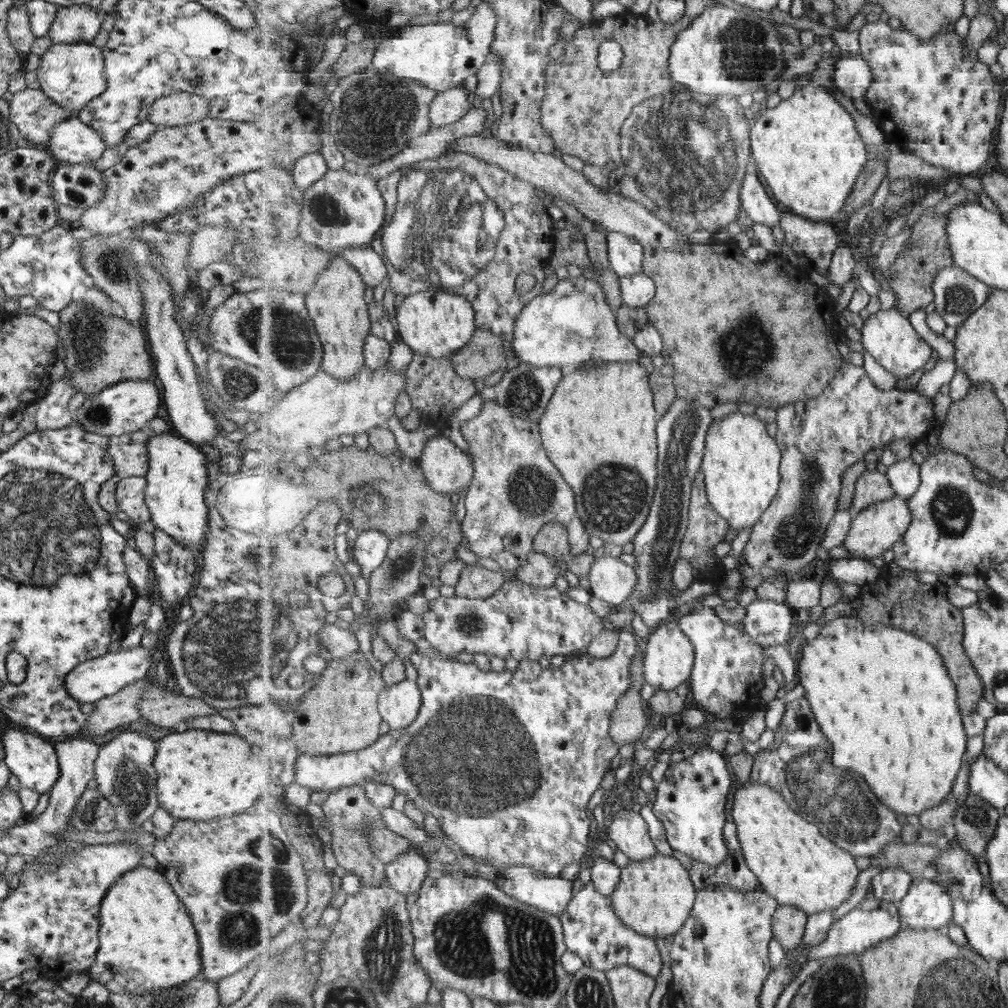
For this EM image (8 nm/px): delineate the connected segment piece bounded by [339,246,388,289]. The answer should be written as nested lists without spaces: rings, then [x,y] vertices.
[[[371,246],[345,249],[339,255],[358,268],[365,284],[372,289],[388,278],[386,260]]]

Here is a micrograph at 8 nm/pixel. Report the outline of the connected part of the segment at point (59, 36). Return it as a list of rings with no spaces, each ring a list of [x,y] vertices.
[[[85,5],[57,7],[48,34],[52,44],[91,43],[103,16]]]

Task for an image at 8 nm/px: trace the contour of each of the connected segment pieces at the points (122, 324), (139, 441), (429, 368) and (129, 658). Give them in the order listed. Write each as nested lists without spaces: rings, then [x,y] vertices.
[[[69,301],[58,312],[58,319],[55,329],[64,345],[65,371],[76,392],[94,395],[126,379],[147,381],[153,377],[154,362],[147,352],[148,340],[137,322],[98,313],[91,307],[83,307],[81,301]]]
[[[148,429],[108,437],[107,452],[117,478],[143,477],[147,470],[145,443],[153,435]]]
[[[414,352],[411,364],[403,372],[407,382],[405,389],[411,398],[412,406],[421,411],[423,419],[430,422],[442,425],[459,406],[463,406],[479,393],[475,388],[476,381],[457,375],[456,367],[452,366],[451,356],[432,357]]]
[[[140,644],[129,650],[111,649],[99,657],[80,662],[74,666],[64,678],[64,689],[73,699],[83,703],[94,703],[96,700],[111,696],[128,684],[147,676],[151,666],[151,656],[148,650],[141,648]]]

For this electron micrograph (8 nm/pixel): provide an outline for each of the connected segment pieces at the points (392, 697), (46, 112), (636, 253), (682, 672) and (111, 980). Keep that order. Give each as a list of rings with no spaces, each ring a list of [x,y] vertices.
[[[402,680],[380,692],[379,708],[389,728],[399,730],[413,725],[422,708],[422,690],[418,681]]]
[[[24,89],[12,94],[8,104],[8,118],[21,139],[39,147],[49,141],[55,125],[69,118],[67,110],[49,102],[38,90]]]
[[[609,231],[607,247],[609,268],[620,277],[644,272],[644,247],[633,236]]]
[[[667,619],[663,624],[654,629],[645,640],[645,678],[646,682],[653,686],[655,692],[660,690],[673,690],[691,680],[692,670],[696,661],[696,648],[691,640],[681,631],[681,627]]]
[[[135,867],[116,878],[100,898],[98,947],[88,979],[100,982],[110,993],[156,993],[175,989],[201,973],[198,940],[191,919],[163,873],[157,868]]]

